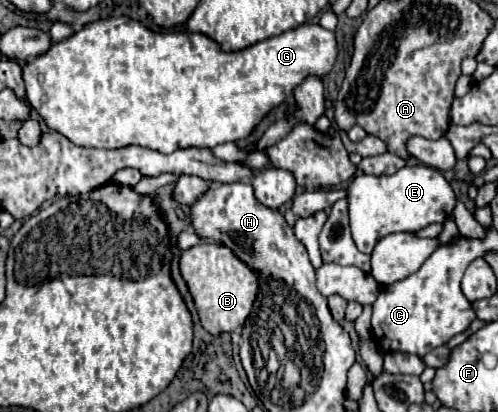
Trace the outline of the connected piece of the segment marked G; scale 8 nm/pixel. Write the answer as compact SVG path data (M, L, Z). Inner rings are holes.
M110 17L104 21L94 21L88 23L84 29L80 29L78 33L74 33L70 39L64 39L56 45L50 47L50 51L46 55L40 55L32 61L28 61L24 65L24 83L26 83L26 99L30 101L30 105L34 107L34 111L46 121L46 125L52 131L62 133L64 137L68 137L74 145L78 147L96 147L96 149L120 149L126 145L140 145L140 147L148 147L148 149L156 149L160 153L172 153L176 149L184 149L184 147L216 147L220 143L228 143L228 141L238 141L248 137L256 125L278 105L284 103L284 99L294 91L296 85L300 85L308 75L324 79L338 57L338 47L336 47L336 35L334 31L328 31L324 27L320 27L318 23L302 23L282 35L264 39L252 47L246 47L242 51L232 51L226 53L220 49L220 45L210 39L208 35L202 33L184 33L184 31L170 31L170 33L156 33L150 31L148 27L144 27L140 21L134 21L130 17Z

